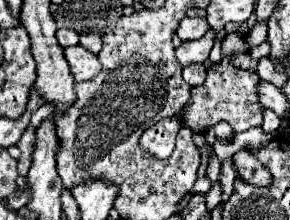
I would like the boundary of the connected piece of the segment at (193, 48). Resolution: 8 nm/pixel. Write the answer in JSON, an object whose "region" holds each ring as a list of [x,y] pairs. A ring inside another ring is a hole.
{"region":[[[210,30],[206,36],[198,38],[196,42],[182,42],[178,48],[176,48],[176,58],[180,62],[182,68],[186,68],[188,64],[196,64],[196,62],[206,62],[208,60],[208,54],[212,50],[212,44],[214,44],[214,30]]]}

